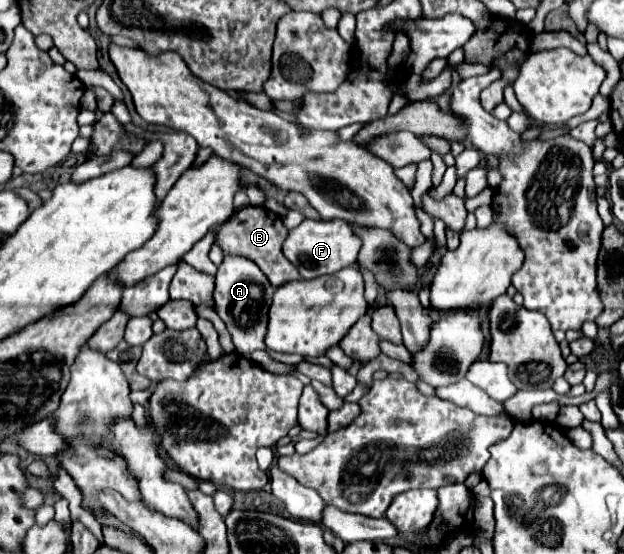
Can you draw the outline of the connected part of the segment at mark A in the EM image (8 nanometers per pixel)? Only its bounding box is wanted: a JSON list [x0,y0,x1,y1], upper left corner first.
[214,257,274,355]

